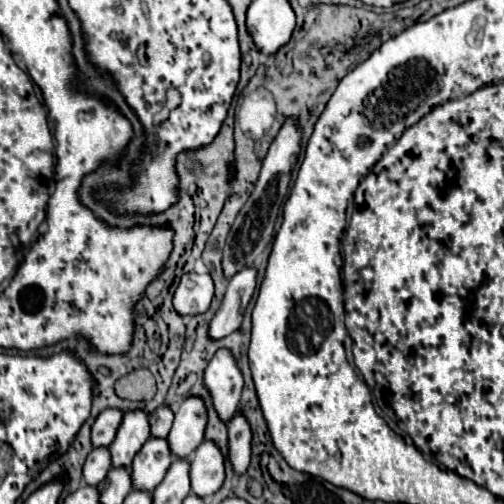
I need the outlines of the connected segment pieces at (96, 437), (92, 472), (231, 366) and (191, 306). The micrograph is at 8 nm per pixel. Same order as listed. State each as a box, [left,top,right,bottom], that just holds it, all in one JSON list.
[[91,408,123,446],[83,448,111,486],[205,348,243,422],[173,272,213,316]]

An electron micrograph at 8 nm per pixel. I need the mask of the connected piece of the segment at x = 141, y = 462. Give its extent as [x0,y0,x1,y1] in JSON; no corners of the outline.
[131,436,173,490]

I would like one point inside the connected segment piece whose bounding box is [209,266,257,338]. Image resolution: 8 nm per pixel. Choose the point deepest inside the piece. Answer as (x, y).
(241, 287)

